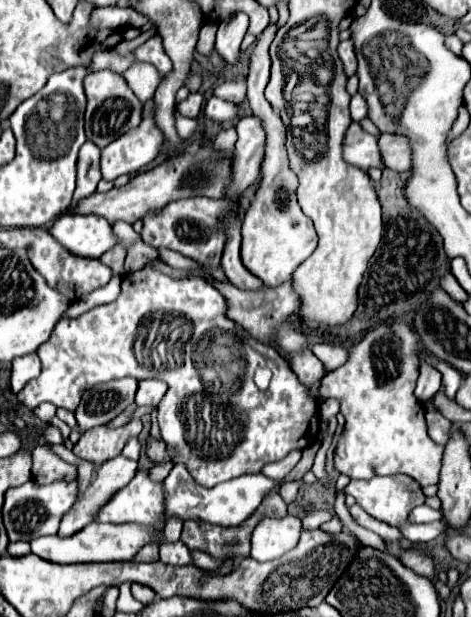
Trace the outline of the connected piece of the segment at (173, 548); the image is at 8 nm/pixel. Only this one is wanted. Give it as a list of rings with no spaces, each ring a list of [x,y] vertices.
[[[158,533],[158,545],[160,545],[160,561],[168,565],[192,565],[192,555],[184,543],[164,543],[164,535]]]

